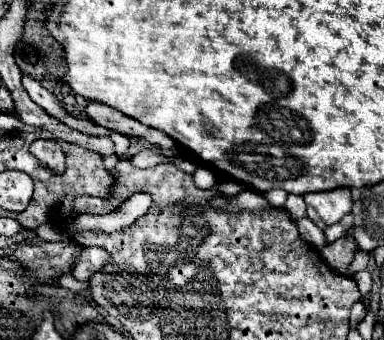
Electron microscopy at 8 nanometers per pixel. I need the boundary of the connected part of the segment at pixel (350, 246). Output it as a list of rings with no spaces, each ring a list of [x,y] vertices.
[[[338,239],[334,243],[328,243],[324,249],[320,249],[320,255],[324,257],[324,261],[336,269],[336,273],[344,273],[346,275],[346,267],[350,265],[352,257],[354,257],[354,251],[356,251],[356,243],[352,239]]]

